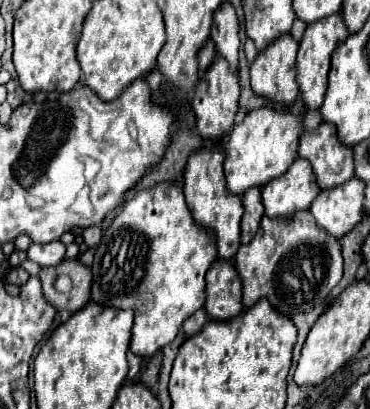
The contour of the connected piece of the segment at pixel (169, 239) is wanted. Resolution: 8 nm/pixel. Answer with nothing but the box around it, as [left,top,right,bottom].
[91,182,217,356]

